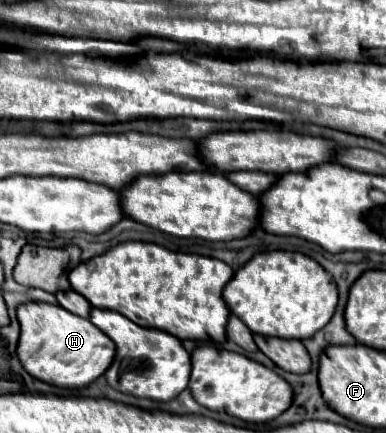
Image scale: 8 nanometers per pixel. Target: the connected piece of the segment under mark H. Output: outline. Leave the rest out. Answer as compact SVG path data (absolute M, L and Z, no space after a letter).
M46 302L20 304L16 314L20 322L18 358L24 370L28 370L28 374L36 376L38 380L62 388L84 388L102 376L112 364L112 340L106 334L100 334L100 330L96 330L90 320L72 314L62 306Z

